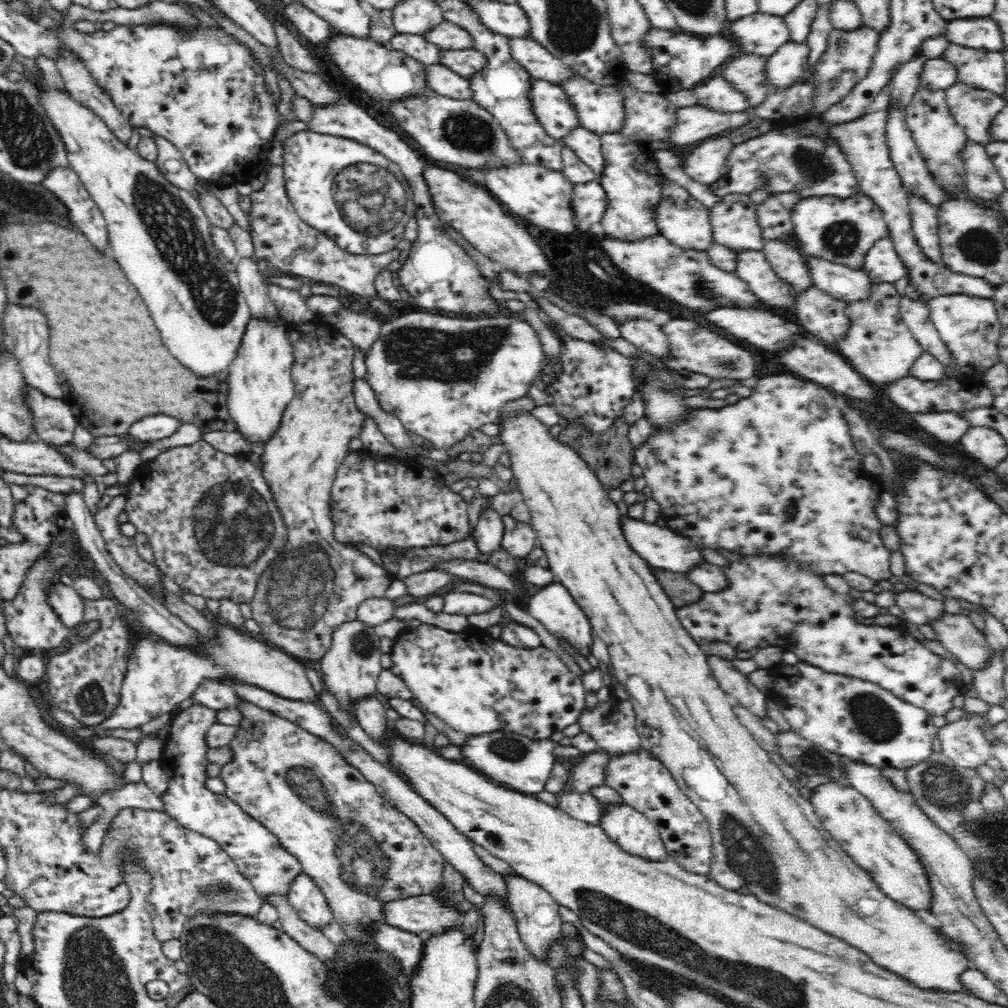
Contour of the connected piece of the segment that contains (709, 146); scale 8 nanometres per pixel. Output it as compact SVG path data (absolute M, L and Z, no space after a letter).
M726 132L724 136L706 137L688 152L688 156L684 160L683 172L698 183L713 186L722 181L732 171L730 156L734 147L734 140L732 140L730 132Z

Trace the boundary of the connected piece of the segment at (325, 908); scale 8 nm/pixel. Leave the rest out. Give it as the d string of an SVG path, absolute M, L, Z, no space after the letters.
M308 875L296 878L286 899L292 905L294 912L317 931L324 930L332 924L333 912L326 897Z

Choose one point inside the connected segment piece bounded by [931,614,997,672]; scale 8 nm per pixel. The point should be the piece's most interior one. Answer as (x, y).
(959, 636)

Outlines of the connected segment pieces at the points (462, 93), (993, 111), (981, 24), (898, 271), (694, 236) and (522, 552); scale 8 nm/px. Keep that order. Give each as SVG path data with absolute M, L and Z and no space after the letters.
M446 65L428 66L431 69L432 87L436 89L439 95L456 99L474 101L474 89L469 77L460 75L459 72L448 68Z
M958 81L946 90L946 100L954 120L964 129L969 142L981 147L995 143L992 124L1005 99L974 85Z
M992 18L952 20L948 24L950 43L962 48L1003 53L1004 35Z
M890 235L878 240L868 252L862 268L870 274L877 283L899 284L908 281L910 271L906 262L896 249L894 240Z
M668 182L664 190L664 201L660 206L657 220L661 234L671 244L683 250L707 253L715 246L712 210L697 200L686 188Z
M509 515L504 516L506 534L501 542L501 548L514 560L524 560L538 548L535 530L522 522L514 522Z

